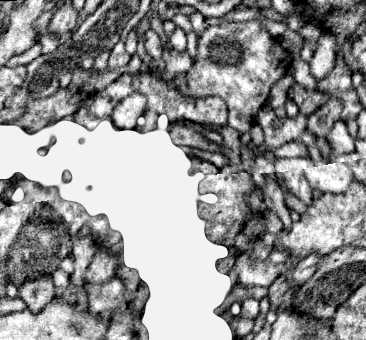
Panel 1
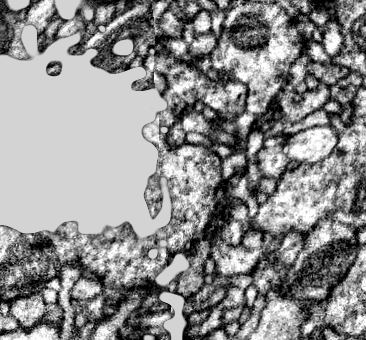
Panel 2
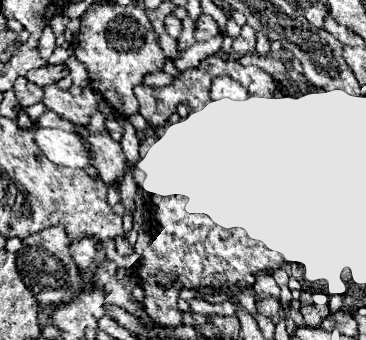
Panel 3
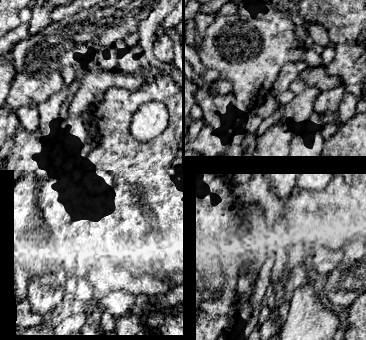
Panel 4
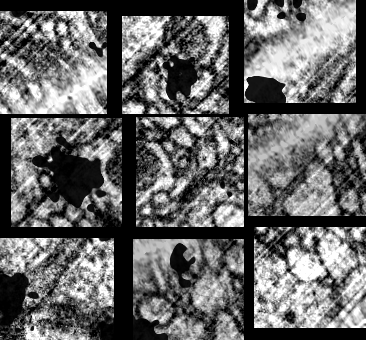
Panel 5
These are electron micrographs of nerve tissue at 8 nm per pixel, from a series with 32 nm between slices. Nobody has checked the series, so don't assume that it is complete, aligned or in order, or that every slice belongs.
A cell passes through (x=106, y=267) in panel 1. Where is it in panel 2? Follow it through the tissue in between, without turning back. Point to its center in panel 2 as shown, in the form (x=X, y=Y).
(x=88, y=286)

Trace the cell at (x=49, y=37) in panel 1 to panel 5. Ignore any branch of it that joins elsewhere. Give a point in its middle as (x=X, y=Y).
(x=46, y=25)

